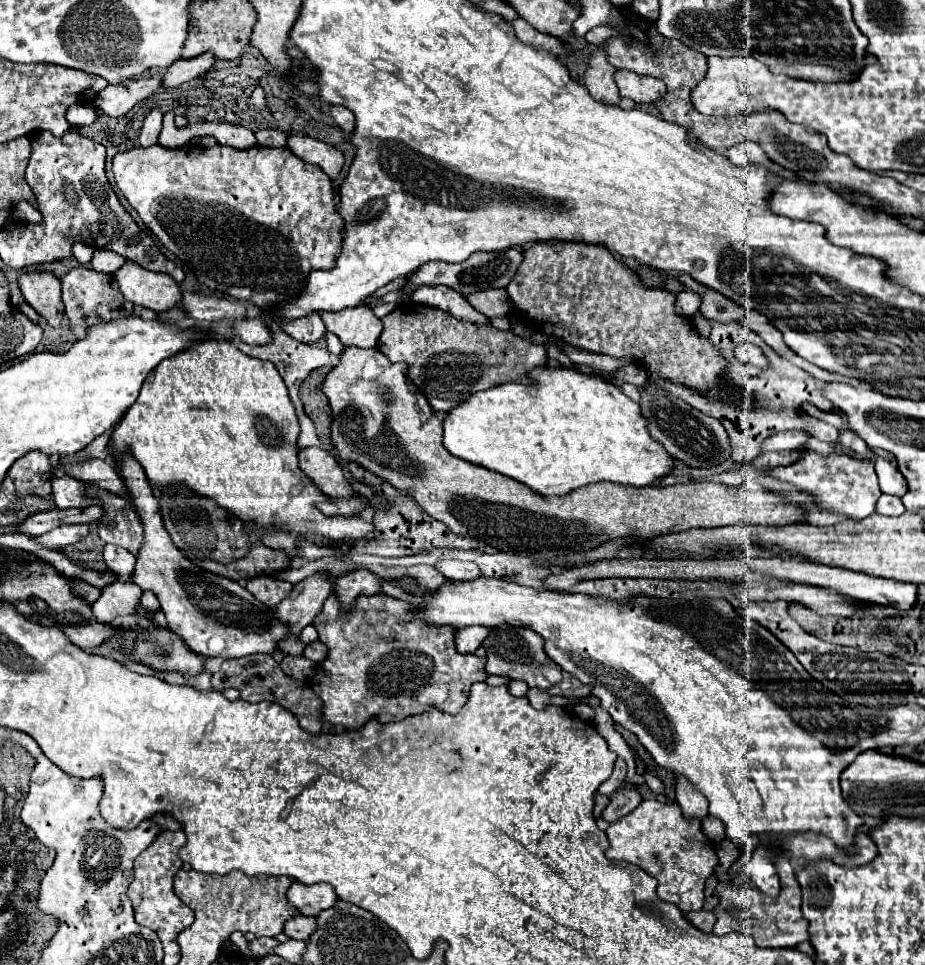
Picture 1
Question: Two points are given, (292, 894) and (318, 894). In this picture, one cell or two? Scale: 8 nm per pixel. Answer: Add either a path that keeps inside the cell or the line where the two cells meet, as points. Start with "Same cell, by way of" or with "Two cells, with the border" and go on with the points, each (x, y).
Same cell, by way of (306, 890)

